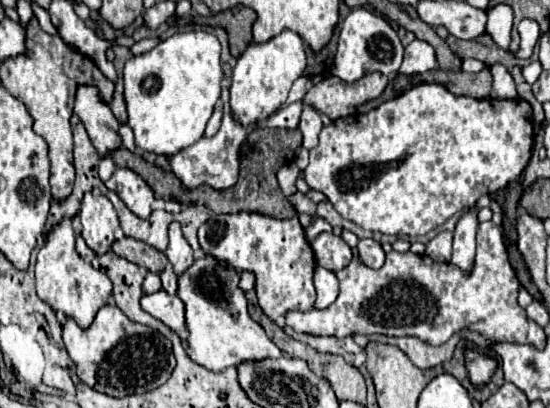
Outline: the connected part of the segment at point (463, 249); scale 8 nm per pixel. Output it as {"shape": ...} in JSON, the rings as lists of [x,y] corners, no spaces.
{"shape":[[[484,195],[478,202],[474,210],[468,210],[462,214],[462,218],[456,224],[454,230],[454,252],[452,252],[452,262],[462,268],[462,272],[470,272],[474,266],[474,252],[476,252],[476,210],[478,208],[488,207],[490,205],[490,196]]]}

